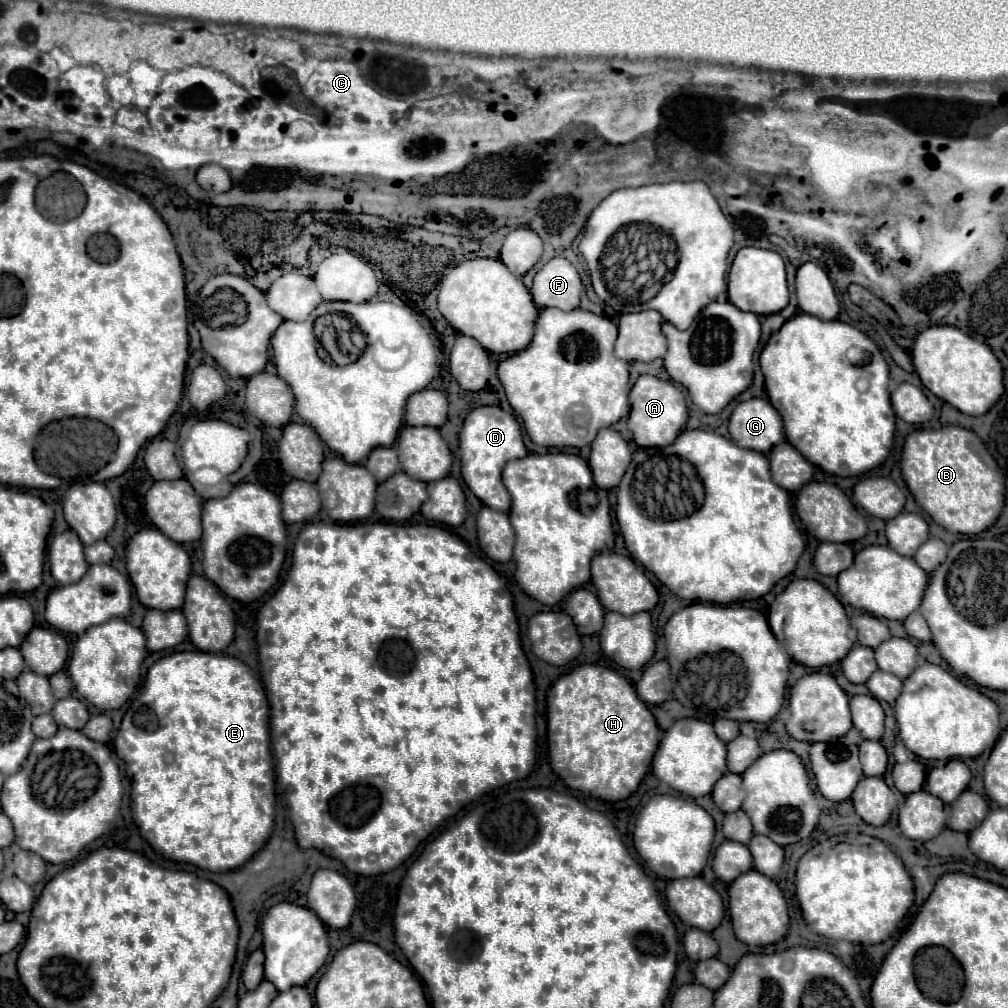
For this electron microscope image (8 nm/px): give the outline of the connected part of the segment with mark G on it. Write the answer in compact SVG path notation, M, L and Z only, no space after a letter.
M767 399L741 401L729 419L729 433L743 449L769 453L783 441L783 423Z

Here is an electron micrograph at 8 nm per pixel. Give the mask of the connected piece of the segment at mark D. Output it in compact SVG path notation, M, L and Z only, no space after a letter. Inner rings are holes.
M477 407L473 409L461 427L461 465L463 479L471 493L479 497L487 507L507 513L511 507L511 497L501 481L501 469L511 459L521 459L527 455L527 449L521 439L519 423L511 413L505 413L501 407Z

